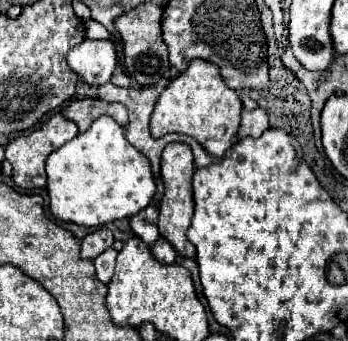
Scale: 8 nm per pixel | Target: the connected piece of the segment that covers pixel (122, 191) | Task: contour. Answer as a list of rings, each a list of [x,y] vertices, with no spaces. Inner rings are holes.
[[[100,116],[84,134],[52,152],[46,160],[46,178],[50,212],[60,220],[90,228],[138,214],[156,192],[148,158],[126,140],[124,128],[108,116]]]

